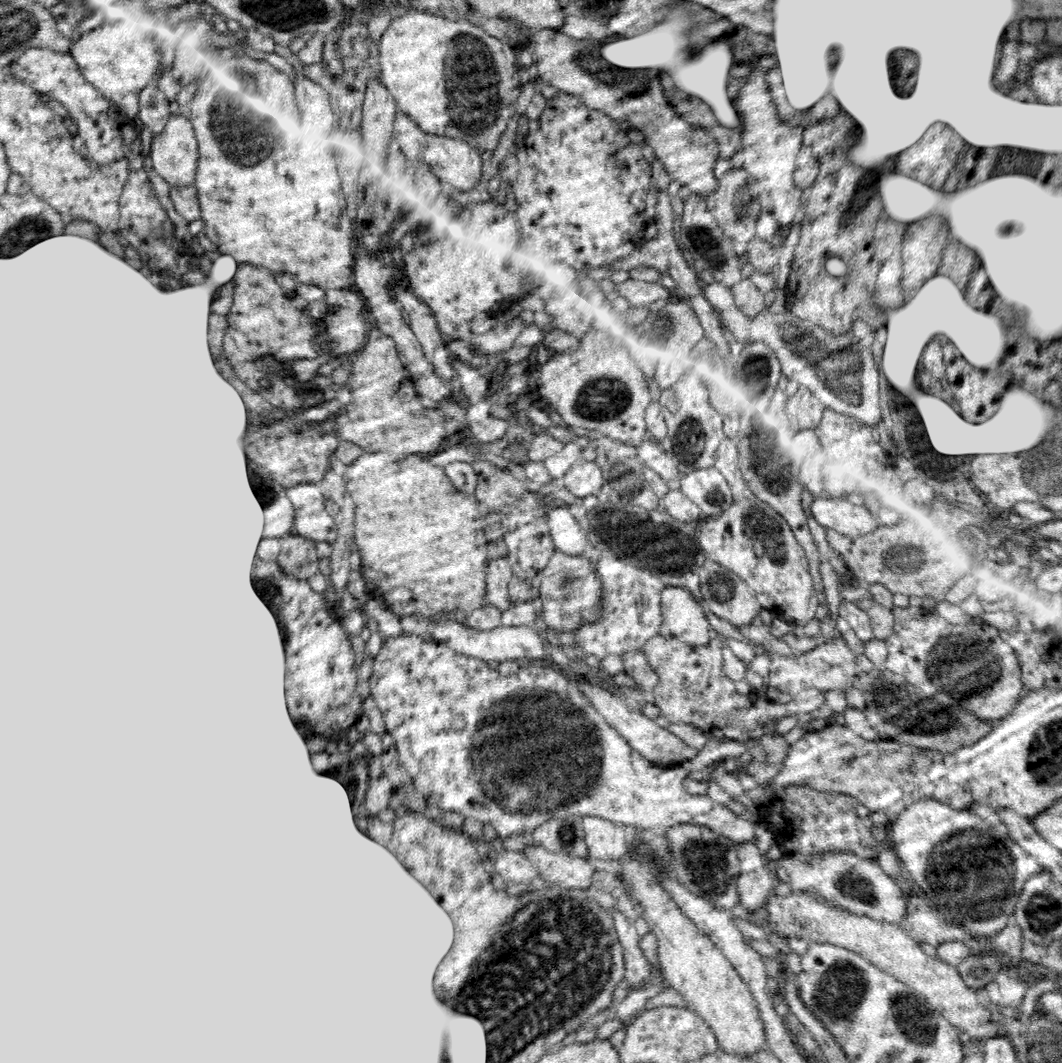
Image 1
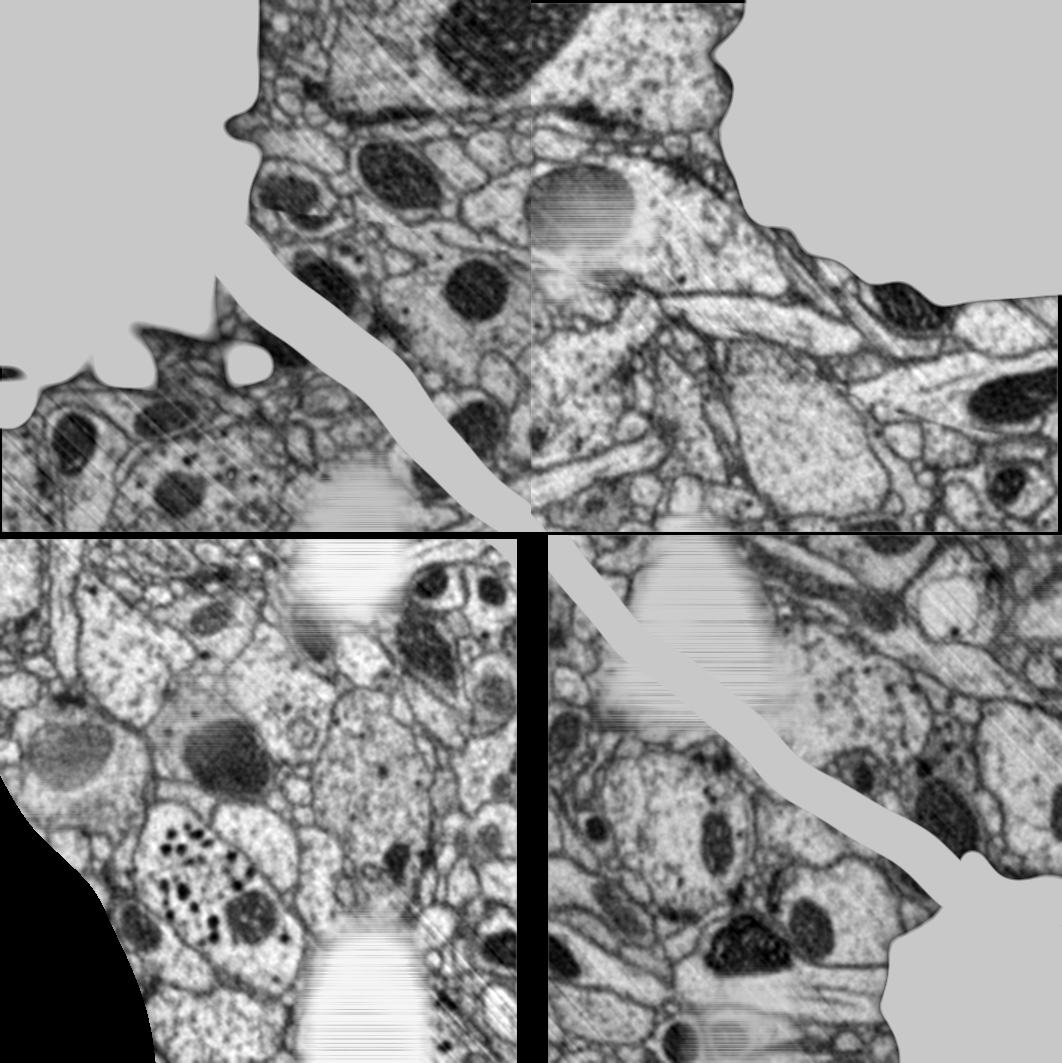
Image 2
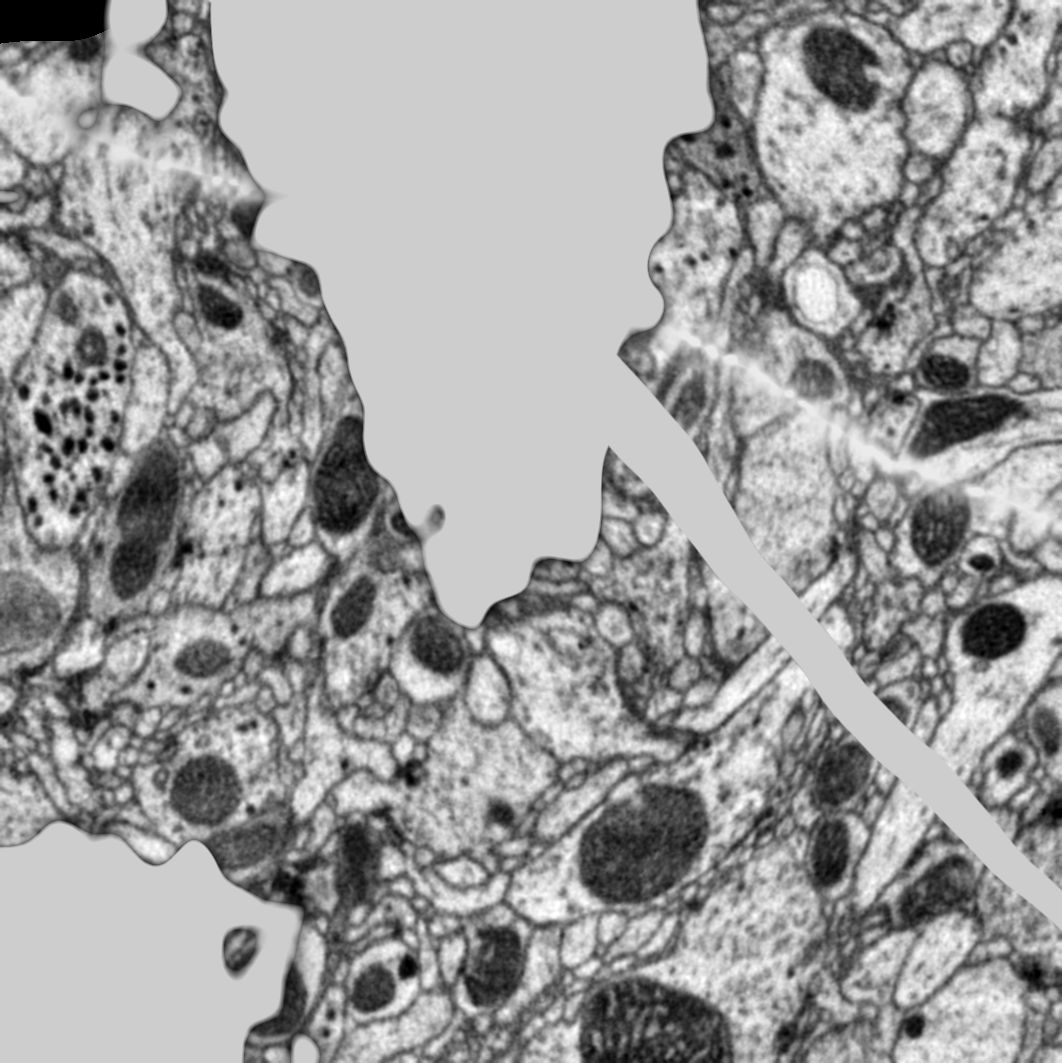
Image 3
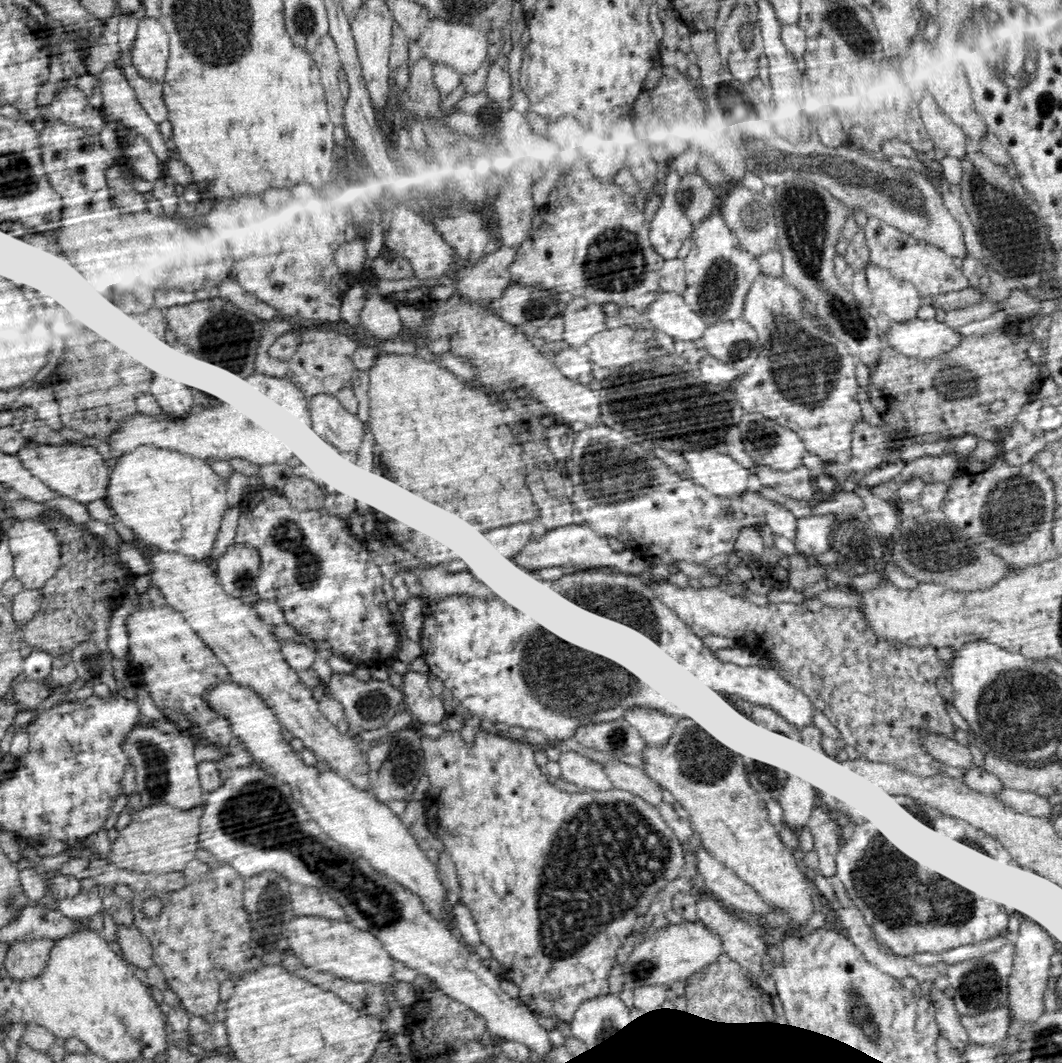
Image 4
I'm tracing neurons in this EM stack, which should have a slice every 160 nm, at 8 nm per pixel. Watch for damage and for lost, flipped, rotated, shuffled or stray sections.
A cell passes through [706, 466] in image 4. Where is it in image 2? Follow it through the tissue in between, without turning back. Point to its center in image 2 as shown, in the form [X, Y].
[497, 376]

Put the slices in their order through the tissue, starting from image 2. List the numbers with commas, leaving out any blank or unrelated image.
2, 3, 1, 4

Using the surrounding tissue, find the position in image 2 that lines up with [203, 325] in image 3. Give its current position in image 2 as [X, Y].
[373, 869]

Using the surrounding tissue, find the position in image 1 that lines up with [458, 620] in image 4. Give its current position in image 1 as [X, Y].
[420, 689]

